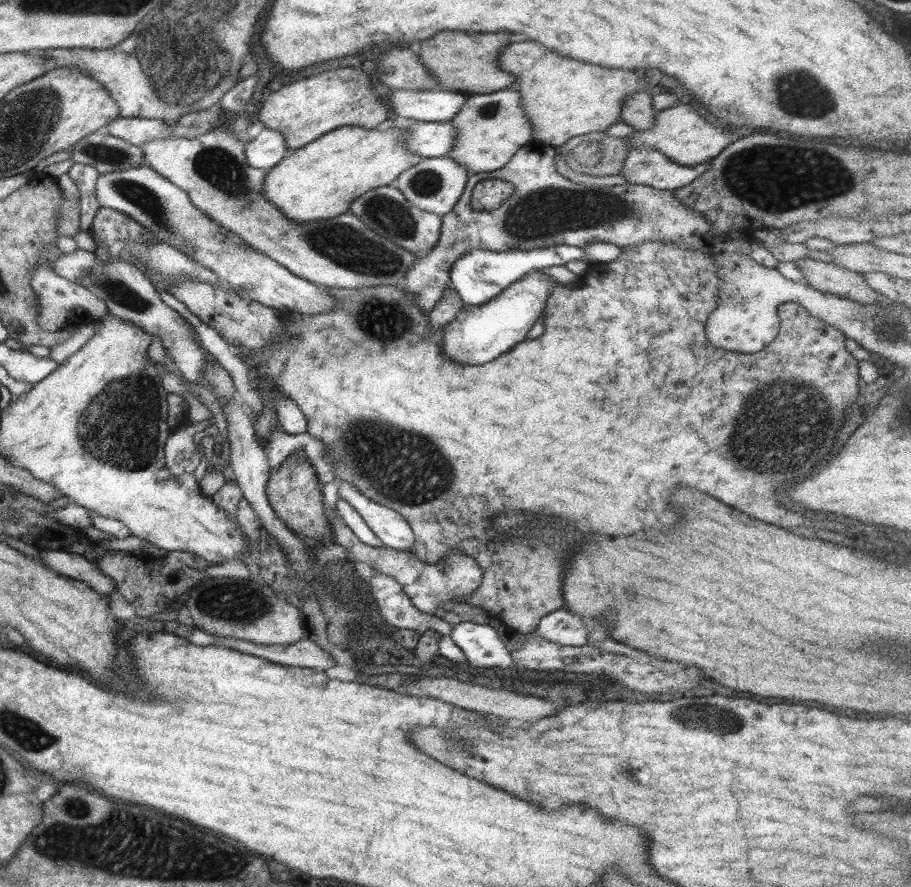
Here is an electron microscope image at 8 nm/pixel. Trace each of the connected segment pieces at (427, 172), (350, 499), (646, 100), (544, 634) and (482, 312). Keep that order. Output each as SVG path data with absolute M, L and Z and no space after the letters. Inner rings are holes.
M451 157L422 158L415 166L404 170L388 185L396 188L411 204L435 215L447 214L461 196L468 179L465 165Z
M338 482L336 493L338 498L342 498L359 514L383 548L407 551L413 547L414 534L400 514L369 500L348 482Z
M644 89L624 98L620 120L635 130L645 131L654 125L656 113L652 107L652 95Z
M565 608L544 614L534 630L537 636L563 646L588 644L591 625Z
M532 271L507 286L487 303L475 307L464 305L455 320L443 328L440 349L450 361L462 365L477 365L493 360L522 342L531 326L542 319L547 297L555 289L555 284L545 274Z

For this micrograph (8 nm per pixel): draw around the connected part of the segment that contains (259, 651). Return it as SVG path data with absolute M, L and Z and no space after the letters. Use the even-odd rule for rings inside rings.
M214 638L214 640L221 642L222 646L228 649L261 657L269 662L283 666L295 666L323 671L336 664L329 653L323 651L309 639L298 640L289 646L247 644L247 641L235 640L234 638Z

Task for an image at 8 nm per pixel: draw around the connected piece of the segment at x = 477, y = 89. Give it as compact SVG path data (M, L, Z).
M437 32L433 38L421 42L417 57L423 70L438 82L439 88L445 87L464 95L497 92L516 82L513 75L497 68L499 54L507 46L507 38L507 32L471 36L465 36L461 32Z

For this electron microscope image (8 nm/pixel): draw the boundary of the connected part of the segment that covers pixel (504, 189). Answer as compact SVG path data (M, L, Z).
M500 178L480 180L472 188L470 205L477 209L494 209L498 207L503 199L506 199L512 191L512 184Z

